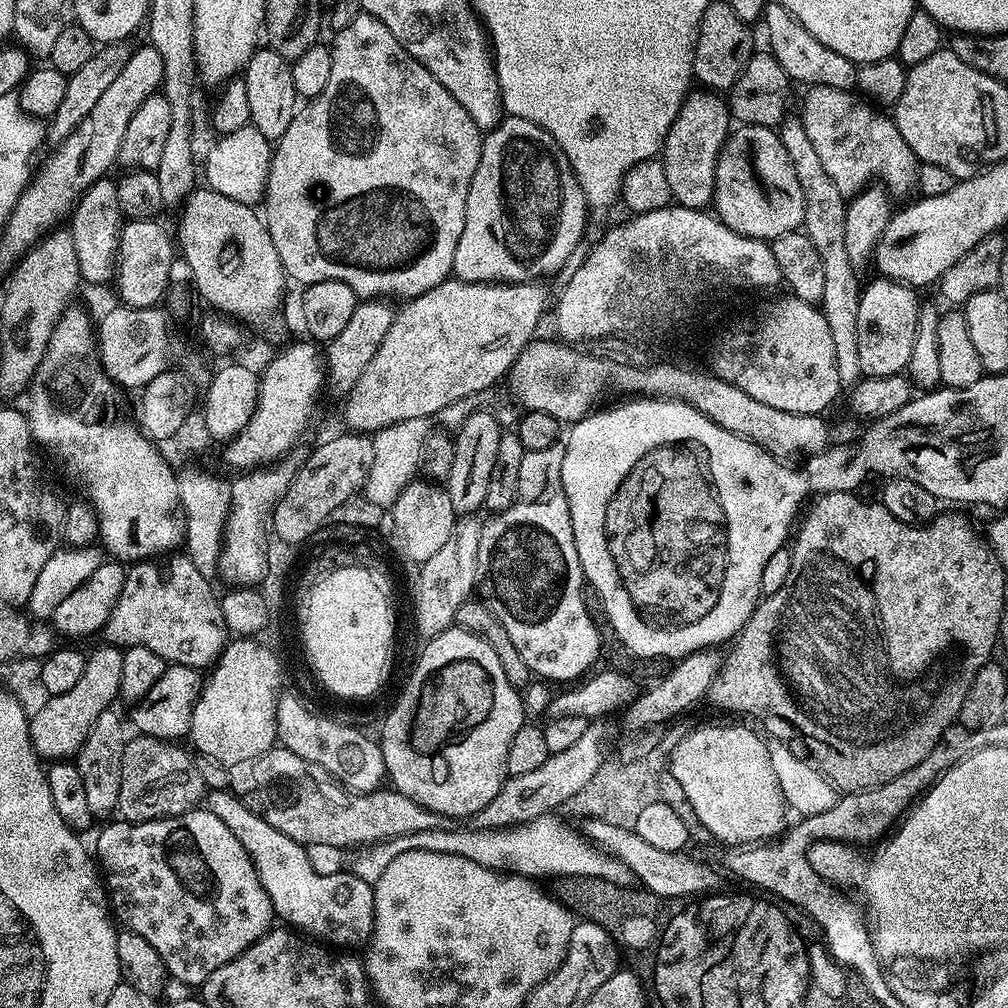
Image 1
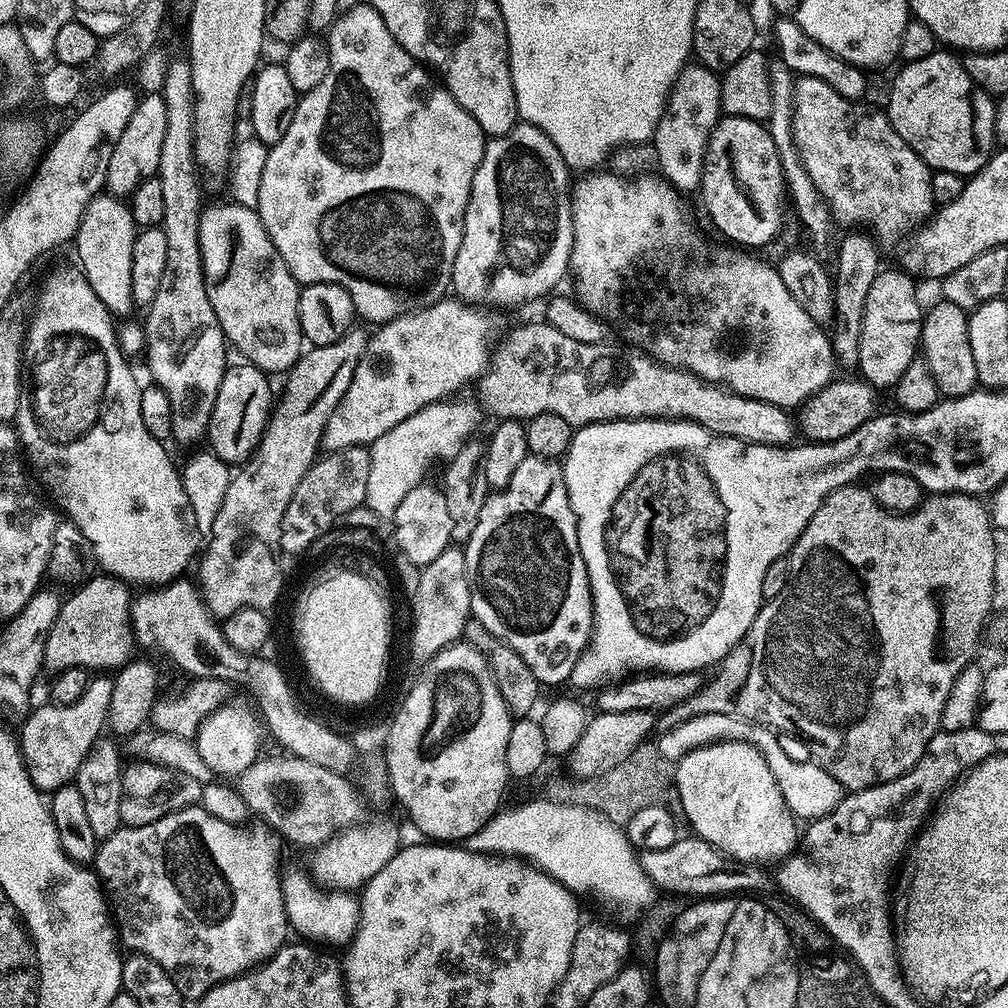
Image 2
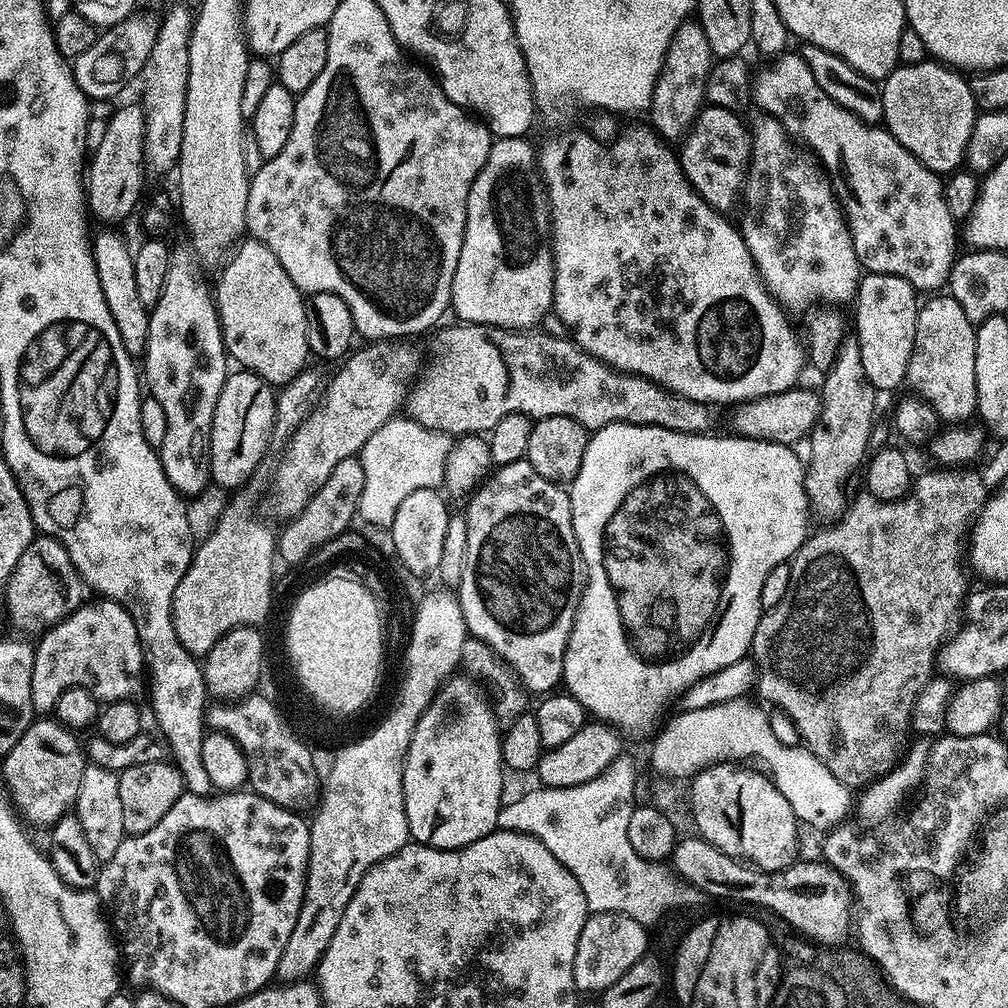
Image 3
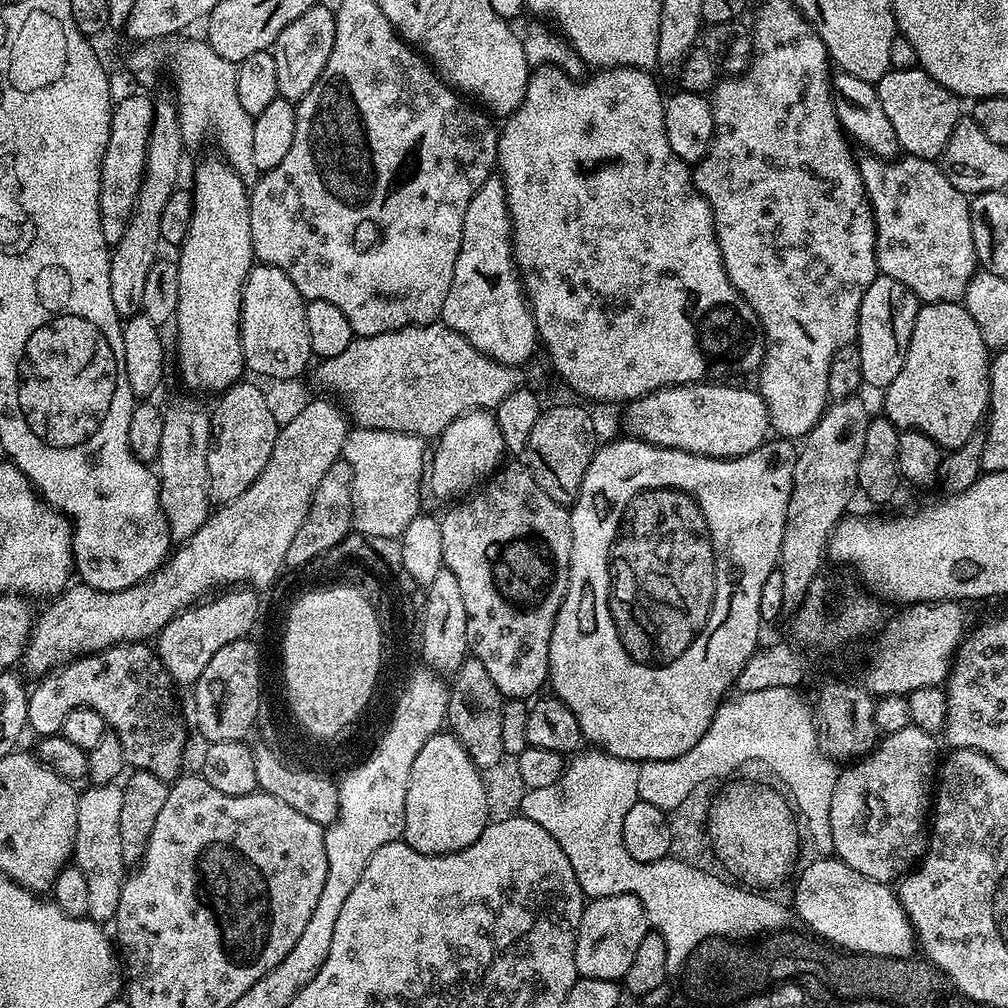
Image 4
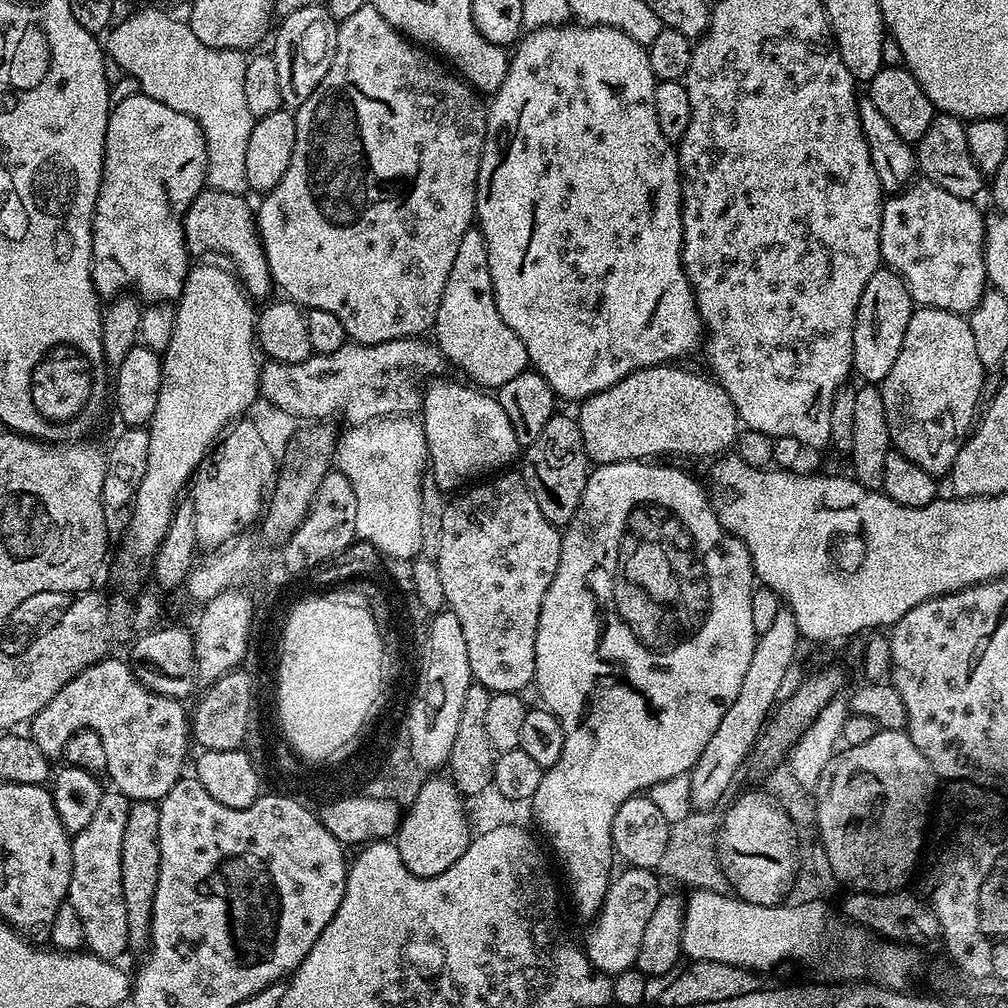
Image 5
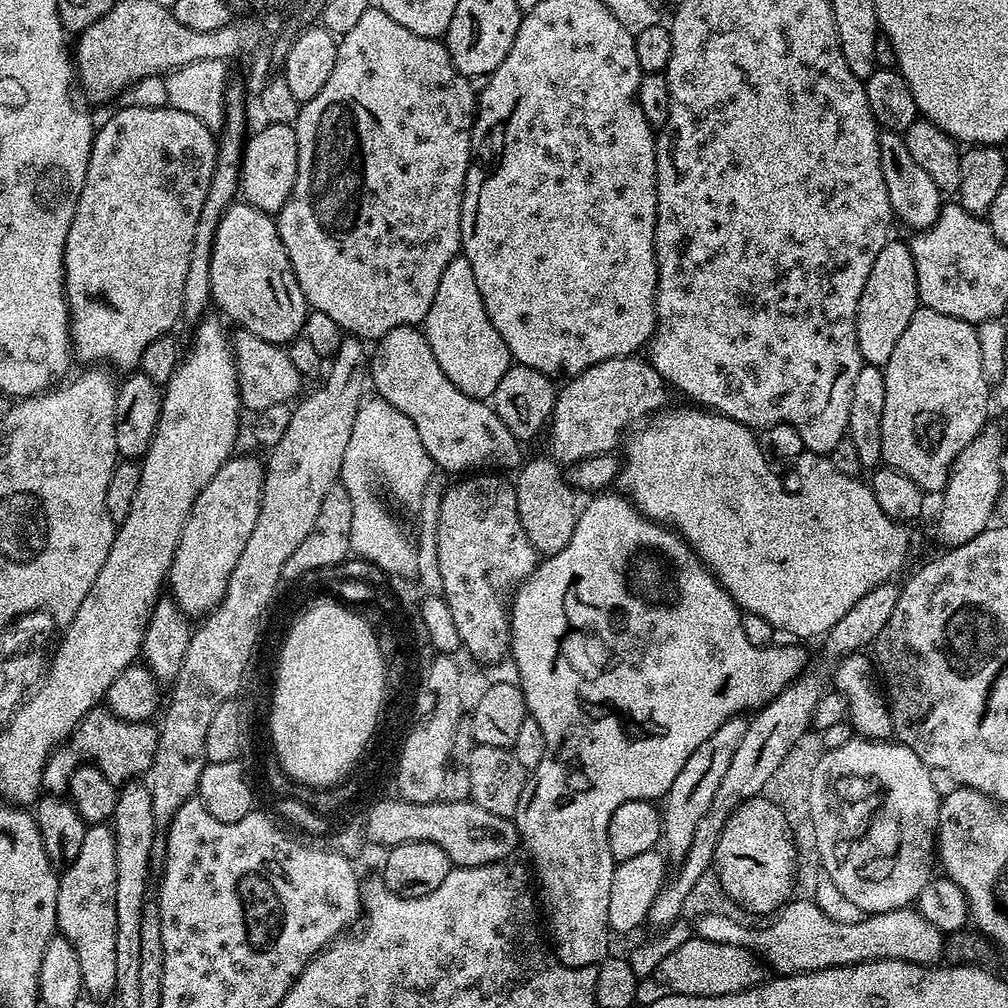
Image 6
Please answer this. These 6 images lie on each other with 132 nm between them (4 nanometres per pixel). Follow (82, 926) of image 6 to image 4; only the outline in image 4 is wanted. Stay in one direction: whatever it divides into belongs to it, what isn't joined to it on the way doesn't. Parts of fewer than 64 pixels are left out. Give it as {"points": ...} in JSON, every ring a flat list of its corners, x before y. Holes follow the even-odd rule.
{"points":[[119,783,111,784,92,784,88,789,79,793,78,802,78,830,76,831,76,846,74,849,75,867,86,874,86,887,88,888,88,907,87,919,96,921,97,924,104,926,115,921,116,911,118,910,118,894,122,890,126,879,126,865,122,858,122,834,118,834,118,810,122,810,123,787]]}

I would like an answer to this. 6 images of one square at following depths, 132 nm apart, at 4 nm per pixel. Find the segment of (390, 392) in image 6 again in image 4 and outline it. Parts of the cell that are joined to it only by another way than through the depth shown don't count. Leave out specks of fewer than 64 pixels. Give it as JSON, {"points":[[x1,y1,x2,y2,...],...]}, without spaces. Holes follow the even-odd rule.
{"points":[[488,410,468,412,464,416,454,418,454,422,446,426,446,430,435,444,436,453,433,456,431,453,430,456,432,492,438,499,448,500,447,502,467,497,481,481,491,477,501,467,500,459,506,456,502,430,498,430,496,417]]}

